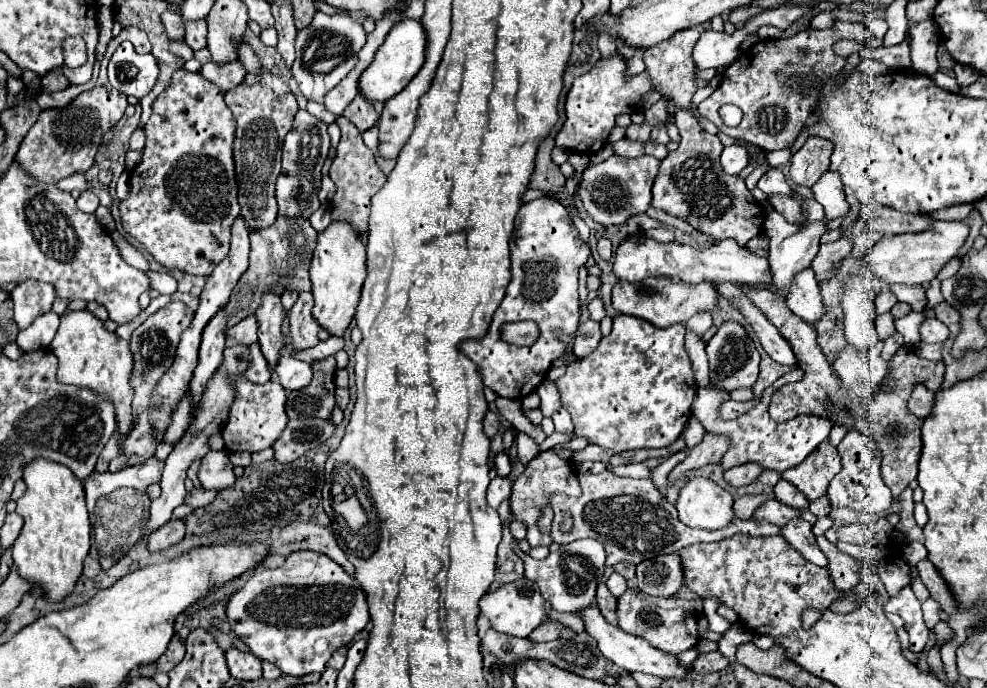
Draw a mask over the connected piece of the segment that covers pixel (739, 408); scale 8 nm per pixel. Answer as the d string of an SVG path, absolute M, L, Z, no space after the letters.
M726 401L726 403L722 403L720 405L720 411L718 411L718 415L720 415L720 419L736 419L738 415L742 415L742 413L746 413L746 411L750 411L750 407L754 407L754 403L756 401L746 401L746 403L738 403L738 401Z

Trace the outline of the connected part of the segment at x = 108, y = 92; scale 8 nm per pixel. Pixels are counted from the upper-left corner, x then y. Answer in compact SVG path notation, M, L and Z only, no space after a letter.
M106 65L100 69L96 87L76 97L76 101L66 109L46 109L38 115L34 127L26 133L22 147L18 149L16 163L36 181L56 183L78 171L88 171L94 165L94 155L102 143L106 131L110 131L124 115L128 107L126 95L110 87Z

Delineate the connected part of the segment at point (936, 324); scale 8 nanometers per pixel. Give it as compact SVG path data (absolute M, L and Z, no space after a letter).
M924 319L920 325L920 341L924 343L940 343L948 337L948 329L938 319Z

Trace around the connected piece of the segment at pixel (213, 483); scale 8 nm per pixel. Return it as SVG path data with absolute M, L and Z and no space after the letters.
M208 451L202 457L200 469L198 469L198 479L204 489L214 489L222 491L230 485L234 485L236 477L232 473L232 463L228 459L226 451Z

